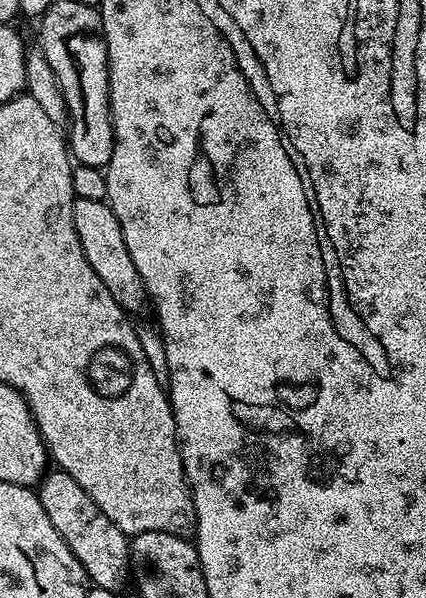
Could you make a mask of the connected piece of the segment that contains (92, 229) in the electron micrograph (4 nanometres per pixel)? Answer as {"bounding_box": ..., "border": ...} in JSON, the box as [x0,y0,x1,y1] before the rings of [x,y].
{"bounding_box":[73,199,150,315],"border":[[[76,199],[73,203],[75,215],[75,231],[79,231],[79,243],[83,243],[83,255],[87,255],[87,263],[103,284],[107,291],[111,291],[111,299],[119,303],[126,314],[134,315],[141,308],[150,304],[149,292],[145,289],[143,279],[139,279],[139,270],[131,260],[131,251],[127,251],[127,243],[123,239],[123,227],[109,205],[108,200]]]}

